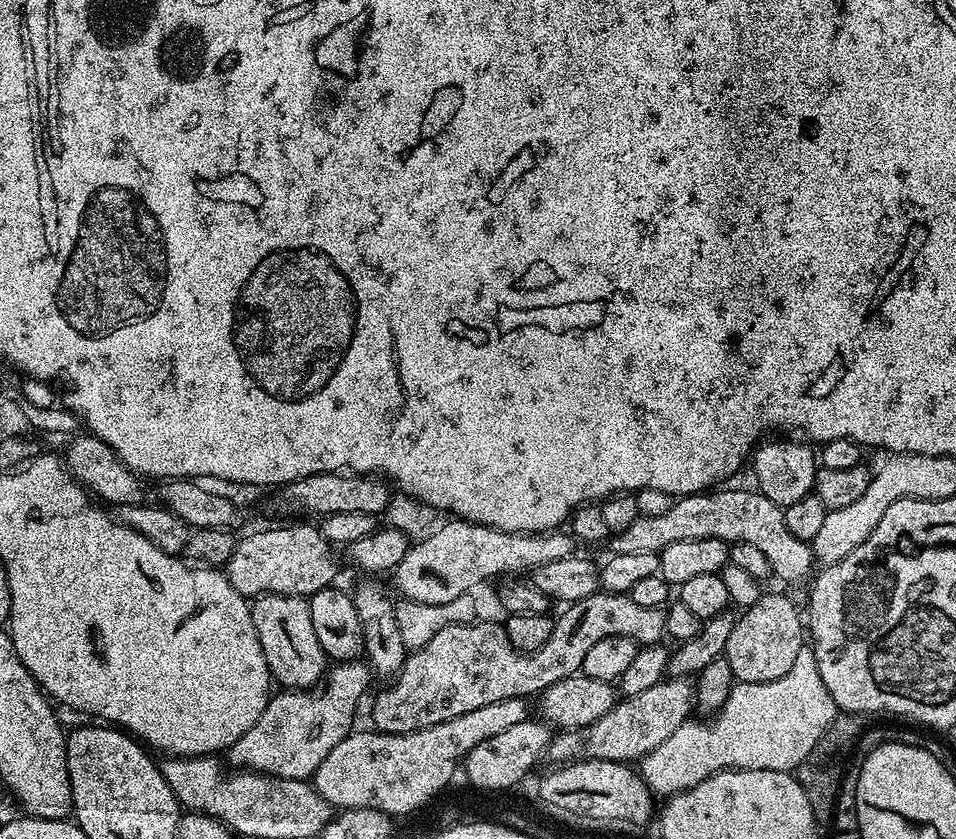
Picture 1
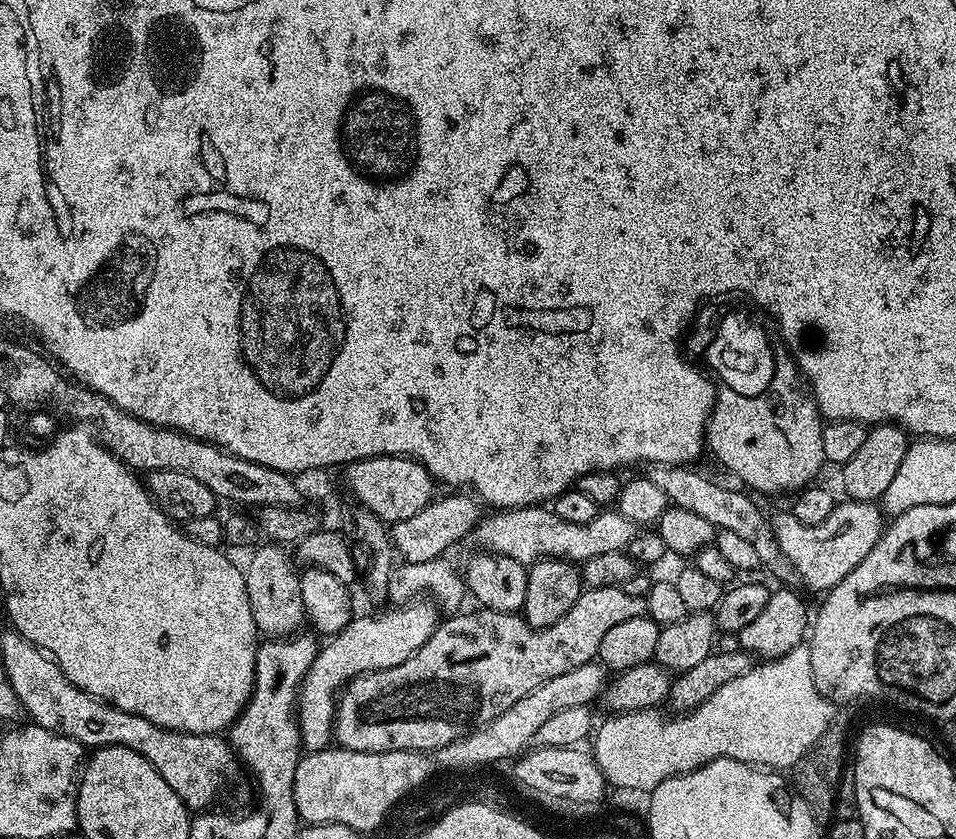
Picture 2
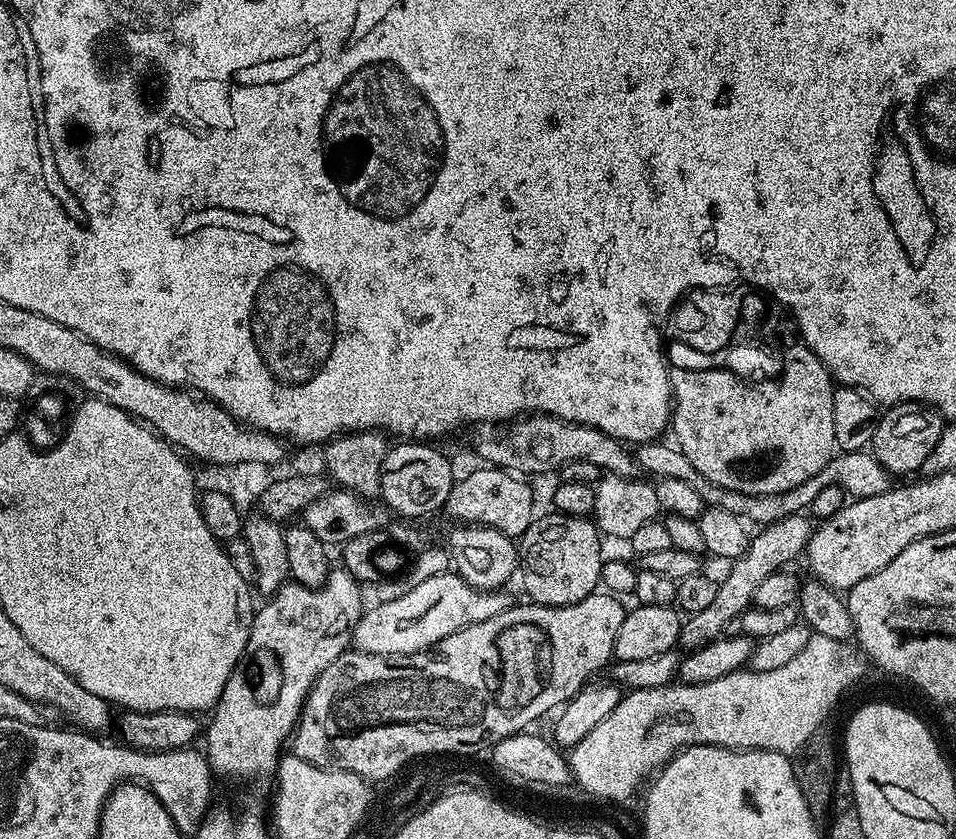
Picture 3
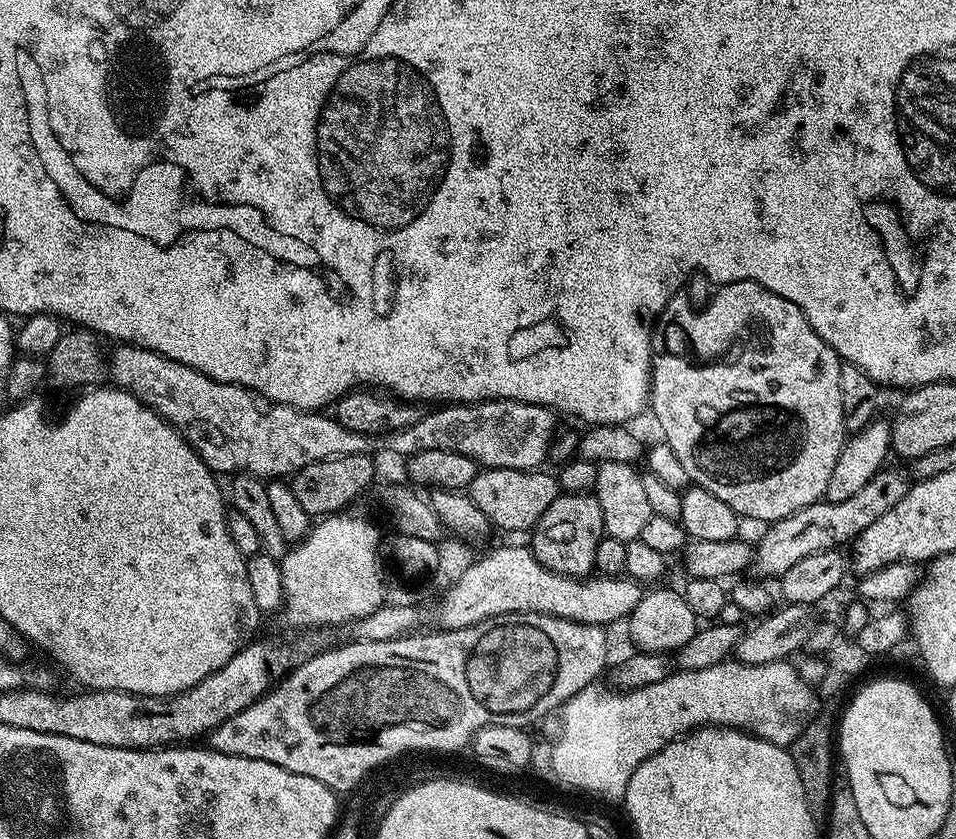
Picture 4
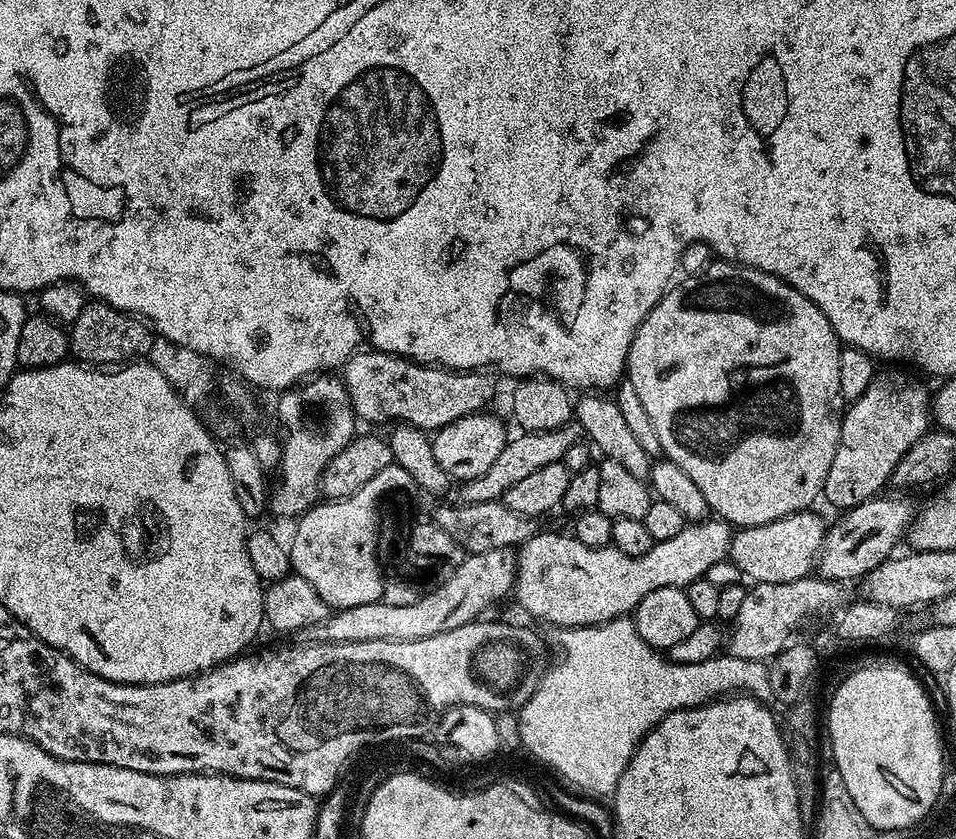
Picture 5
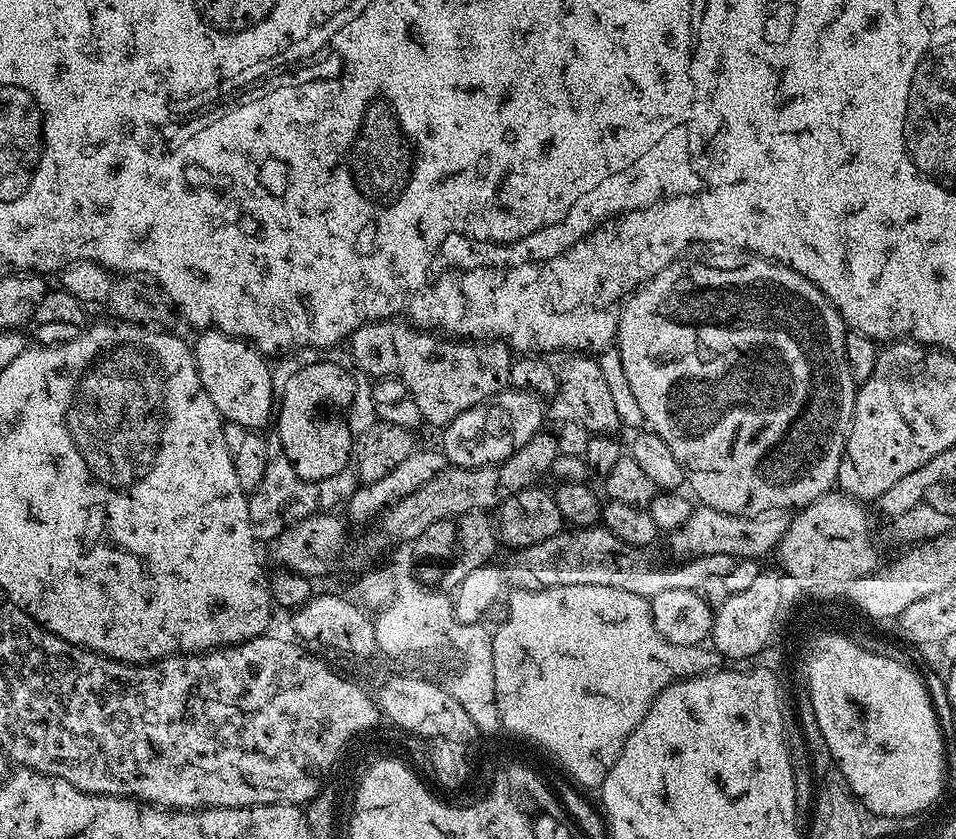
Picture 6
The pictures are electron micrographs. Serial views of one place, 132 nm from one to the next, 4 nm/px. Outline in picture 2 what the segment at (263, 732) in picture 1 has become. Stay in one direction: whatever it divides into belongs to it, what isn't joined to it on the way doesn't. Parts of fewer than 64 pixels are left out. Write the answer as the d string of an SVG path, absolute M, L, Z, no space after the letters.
M416 598L403 606L389 607L389 612L377 616L357 615L336 636L319 645L310 670L296 693L296 725L300 727L300 742L308 752L319 752L334 740L336 702L349 680L363 672L383 672L410 658L434 634L438 623L438 608L431 599Z

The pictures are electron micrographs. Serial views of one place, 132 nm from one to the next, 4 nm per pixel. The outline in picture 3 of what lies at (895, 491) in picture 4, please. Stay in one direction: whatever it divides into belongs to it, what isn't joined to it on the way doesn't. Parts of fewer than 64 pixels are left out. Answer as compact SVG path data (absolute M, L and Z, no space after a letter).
M807 515L791 516L782 518L778 522L761 527L760 532L751 537L746 554L742 554L738 559L731 561L732 573L725 580L719 581L720 589L714 602L706 606L706 610L691 613L681 623L679 647L684 650L701 648L712 640L716 640L723 635L729 621L740 618L741 614L753 607L756 599L758 585L765 578L770 578L770 574L781 571L796 555L803 553L808 547L808 539L812 537L814 524Z

